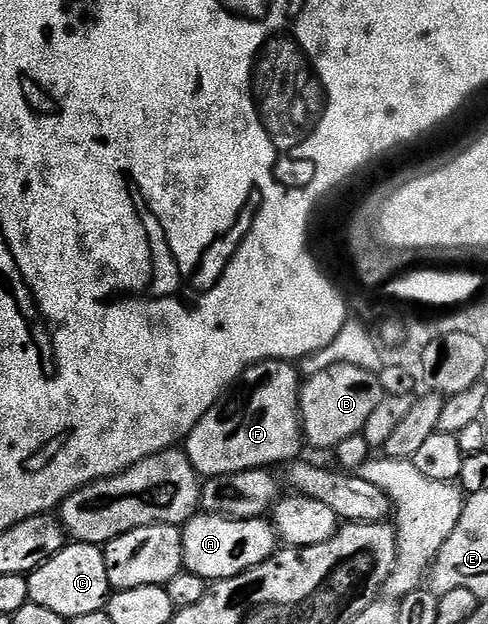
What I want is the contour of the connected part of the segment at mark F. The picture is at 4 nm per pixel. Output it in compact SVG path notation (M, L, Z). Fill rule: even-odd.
M267 359L247 367L238 382L198 421L186 440L188 460L201 477L238 473L255 467L271 468L272 463L287 464L295 460L302 448L300 430L300 385L302 376L291 362Z

